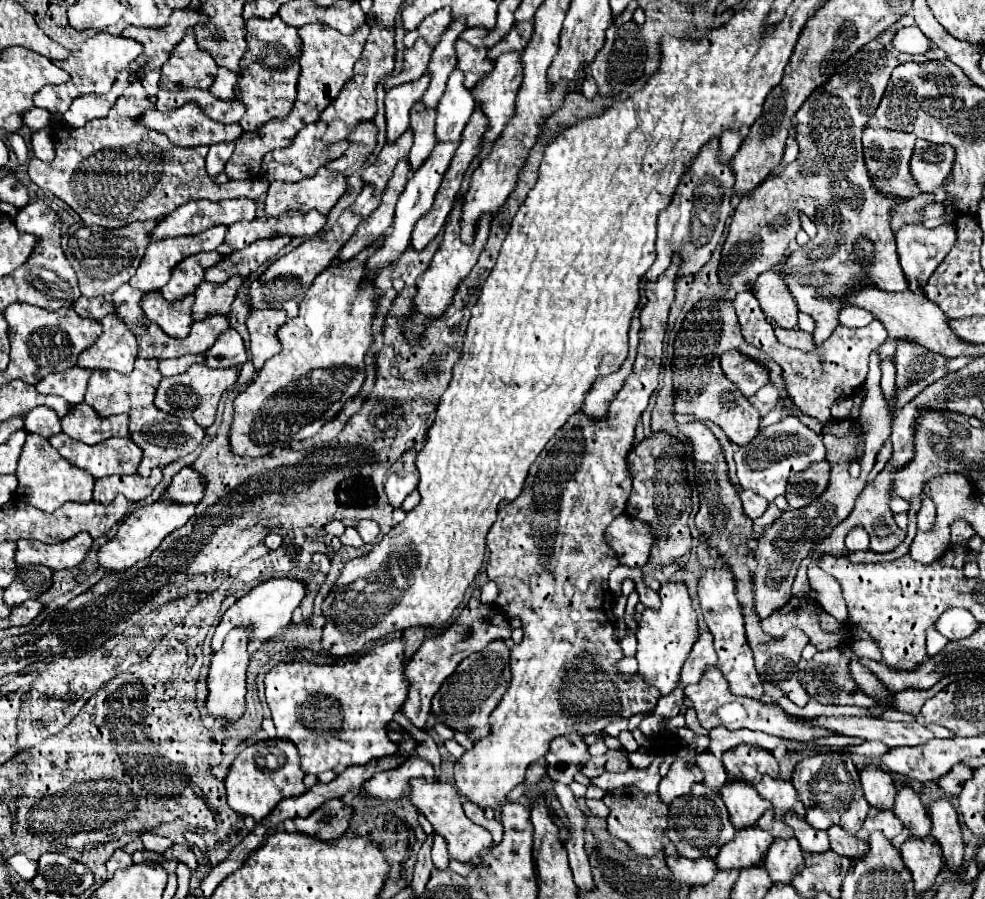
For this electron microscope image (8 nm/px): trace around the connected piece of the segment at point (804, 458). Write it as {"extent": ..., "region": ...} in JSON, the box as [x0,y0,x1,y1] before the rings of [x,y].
{"extent":[735,416,825,500],"region":[[[785,416],[773,426],[767,426],[757,434],[747,446],[735,454],[737,464],[737,478],[741,488],[751,488],[759,496],[767,500],[775,500],[777,496],[785,494],[789,478],[803,468],[809,468],[813,462],[825,460],[825,446],[821,442],[821,434],[807,428],[797,416]]]}

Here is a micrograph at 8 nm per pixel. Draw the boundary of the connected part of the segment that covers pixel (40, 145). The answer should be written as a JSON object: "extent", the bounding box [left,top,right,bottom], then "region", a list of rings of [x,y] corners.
{"extent":[31,128,55,160],"region":[[[43,128],[43,130],[35,132],[33,138],[31,138],[31,144],[33,144],[33,154],[37,158],[41,158],[41,160],[53,160],[55,158],[51,128]]]}

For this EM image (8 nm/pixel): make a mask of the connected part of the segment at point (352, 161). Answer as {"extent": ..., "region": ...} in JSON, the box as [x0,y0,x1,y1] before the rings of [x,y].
{"extent":[335,120,377,174],"region":[[[363,120],[351,134],[349,134],[349,150],[343,158],[335,160],[335,170],[351,174],[355,172],[375,150],[377,146],[377,126],[371,120]]]}

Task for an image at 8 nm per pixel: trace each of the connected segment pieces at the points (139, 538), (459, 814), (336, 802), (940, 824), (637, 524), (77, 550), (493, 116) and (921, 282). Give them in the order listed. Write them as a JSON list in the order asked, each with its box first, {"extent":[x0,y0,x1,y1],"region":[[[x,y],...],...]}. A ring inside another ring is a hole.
[{"extent":[99,498,195,572],"region":[[[161,498],[153,504],[139,506],[133,510],[123,524],[117,528],[117,534],[113,540],[109,540],[103,548],[99,548],[99,562],[109,572],[121,572],[125,568],[131,568],[135,562],[151,556],[151,552],[161,544],[165,536],[169,536],[173,530],[185,526],[185,522],[195,514],[195,504],[181,504],[169,498]]]},{"extent":[409,778,491,862],"region":[[[415,778],[409,782],[409,786],[411,786],[409,800],[433,824],[435,832],[445,836],[451,858],[467,862],[467,860],[475,858],[483,848],[491,846],[491,834],[485,828],[473,824],[465,816],[465,812],[461,808],[461,796],[453,784],[449,784],[449,782],[427,782],[425,778]]]},{"extent":[295,798,353,840],"region":[[[333,798],[313,810],[307,818],[295,818],[295,826],[299,832],[319,840],[335,840],[349,830],[351,816],[353,808],[347,806],[341,798]]]},{"extent":[929,798,963,870],"region":[[[937,798],[929,806],[929,816],[933,820],[931,836],[935,836],[935,840],[939,842],[945,862],[953,870],[959,870],[963,862],[963,834],[961,834],[961,826],[959,826],[955,808],[951,806],[949,800]]]},{"extent":[607,514,659,568],"region":[[[627,514],[617,516],[607,528],[609,546],[617,552],[619,562],[631,568],[643,568],[649,562],[655,540],[659,540],[659,536],[653,532],[651,524]]]},{"extent":[15,532,93,570],"region":[[[81,532],[79,536],[73,536],[71,540],[65,540],[59,544],[19,540],[15,562],[17,562],[17,566],[43,564],[53,570],[75,568],[77,564],[83,562],[83,558],[87,556],[91,546],[93,546],[93,538],[87,536],[87,532]]]},{"extent":[473,52,523,144],"region":[[[509,52],[499,56],[491,74],[473,88],[475,100],[489,118],[489,130],[483,138],[485,144],[493,144],[507,126],[507,120],[515,114],[515,92],[519,92],[519,84],[523,82],[523,64],[519,64],[517,54],[519,52]],[[505,102],[507,108],[501,108]]]},{"extent":[895,224,957,294],"region":[[[908,224],[895,234],[895,238],[897,238],[899,262],[901,262],[901,268],[907,276],[909,290],[923,294],[923,288],[925,288],[929,276],[943,262],[943,258],[947,256],[947,250],[951,250],[957,240],[955,225],[943,224],[933,229],[927,229],[923,224]]]}]

